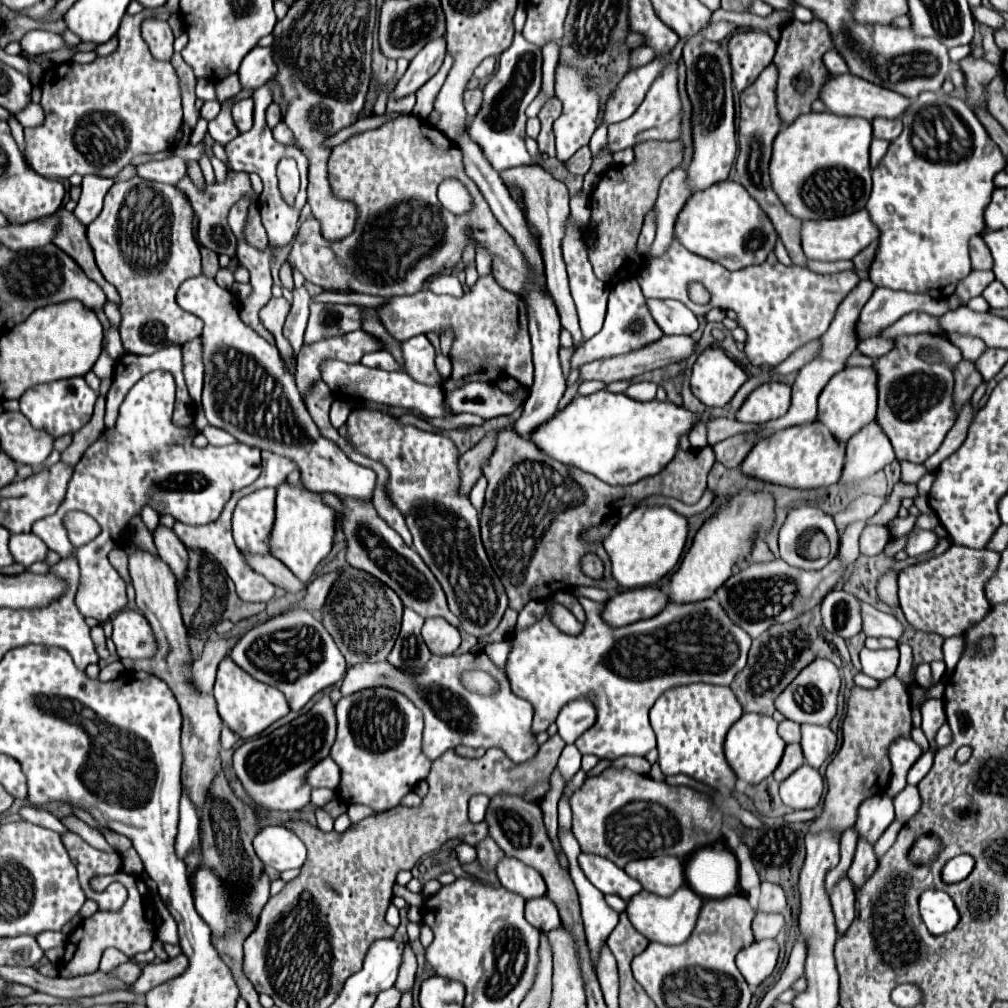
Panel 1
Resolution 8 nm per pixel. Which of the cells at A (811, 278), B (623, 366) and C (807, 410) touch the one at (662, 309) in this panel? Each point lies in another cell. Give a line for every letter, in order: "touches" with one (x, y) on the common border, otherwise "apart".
A: touches (687, 307)
B: touches (676, 334)
C: apart

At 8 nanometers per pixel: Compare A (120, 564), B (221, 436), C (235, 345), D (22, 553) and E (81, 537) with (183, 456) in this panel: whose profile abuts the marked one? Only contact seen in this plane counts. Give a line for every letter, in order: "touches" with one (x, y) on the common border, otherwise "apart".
A: touches (110, 551)
B: touches (222, 445)
C: touches (249, 444)
D: touches (41, 539)
E: touches (67, 531)

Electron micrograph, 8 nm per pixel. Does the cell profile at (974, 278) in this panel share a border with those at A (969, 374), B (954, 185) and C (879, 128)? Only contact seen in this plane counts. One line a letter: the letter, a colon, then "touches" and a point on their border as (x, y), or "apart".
A: apart
B: touches (959, 282)
C: apart

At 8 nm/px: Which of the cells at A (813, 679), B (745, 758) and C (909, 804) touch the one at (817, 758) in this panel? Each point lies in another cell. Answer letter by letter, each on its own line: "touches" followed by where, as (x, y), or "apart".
A: touches (815, 724)
B: apart
C: apart

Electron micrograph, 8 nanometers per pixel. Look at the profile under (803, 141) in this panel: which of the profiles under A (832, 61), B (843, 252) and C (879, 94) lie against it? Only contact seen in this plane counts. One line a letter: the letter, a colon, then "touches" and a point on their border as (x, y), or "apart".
A: apart
B: touches (835, 217)
C: touches (848, 116)

